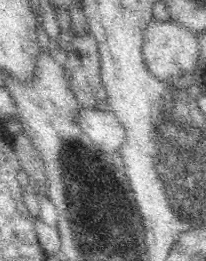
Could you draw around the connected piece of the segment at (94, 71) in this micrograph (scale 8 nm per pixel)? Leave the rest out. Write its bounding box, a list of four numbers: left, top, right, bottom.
[63,35,107,108]

